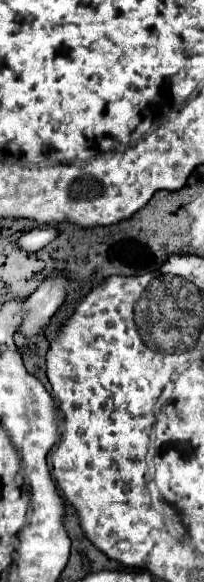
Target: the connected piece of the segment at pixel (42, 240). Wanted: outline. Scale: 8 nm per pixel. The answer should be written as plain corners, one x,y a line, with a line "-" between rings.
37,228
37,230
31,230
31,232
25,232
17,246
25,252
37,252
41,248
45,248
53,238
57,236
57,230
55,228

